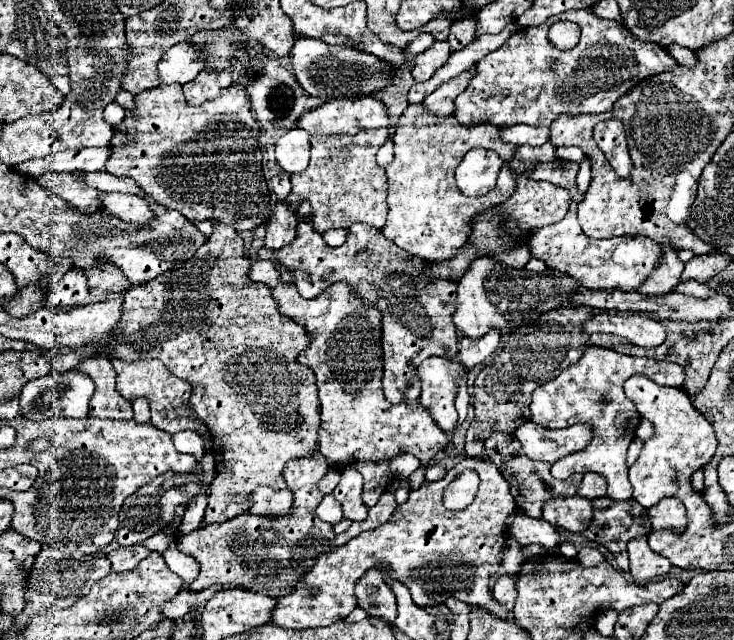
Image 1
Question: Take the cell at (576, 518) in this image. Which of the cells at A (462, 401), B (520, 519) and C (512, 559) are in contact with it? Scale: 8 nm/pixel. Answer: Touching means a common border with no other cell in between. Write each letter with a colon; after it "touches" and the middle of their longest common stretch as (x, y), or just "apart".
A: apart
B: touches (551, 524)
C: apart

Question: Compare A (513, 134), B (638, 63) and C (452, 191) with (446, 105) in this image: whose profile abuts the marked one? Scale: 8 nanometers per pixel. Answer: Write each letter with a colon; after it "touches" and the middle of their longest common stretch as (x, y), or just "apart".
A: apart
B: touches (464, 89)
C: touches (434, 113)

